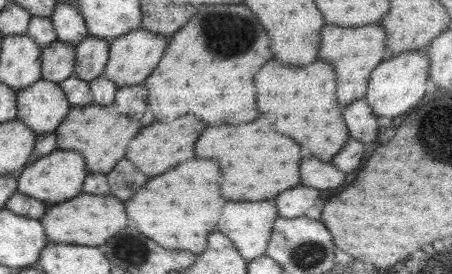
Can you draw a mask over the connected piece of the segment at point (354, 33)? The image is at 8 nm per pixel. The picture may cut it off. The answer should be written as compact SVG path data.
M326 25L322 29L322 43L320 43L320 57L334 66L338 77L338 91L336 99L342 107L350 105L352 101L364 98L370 74L377 65L384 61L384 51L387 48L386 33L378 25L364 25L364 27L336 27Z

